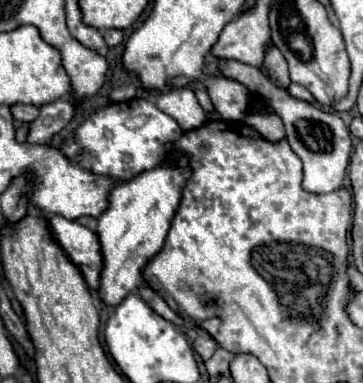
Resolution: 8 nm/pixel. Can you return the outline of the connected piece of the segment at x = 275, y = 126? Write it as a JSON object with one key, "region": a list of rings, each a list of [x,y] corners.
{"region":[[[249,113],[242,123],[247,123],[249,127],[257,129],[261,133],[261,137],[271,141],[271,143],[285,139],[285,127],[281,123],[281,117],[275,113],[265,115]]]}

